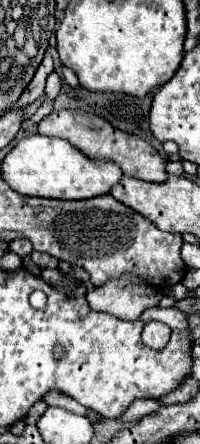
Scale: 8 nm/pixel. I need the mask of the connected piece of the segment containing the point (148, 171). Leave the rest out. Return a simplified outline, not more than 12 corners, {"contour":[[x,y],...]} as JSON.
{"contour":[[79,109],[49,113],[39,133],[67,139],[129,177],[163,183],[165,159],[137,135]]}

